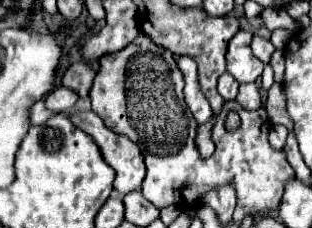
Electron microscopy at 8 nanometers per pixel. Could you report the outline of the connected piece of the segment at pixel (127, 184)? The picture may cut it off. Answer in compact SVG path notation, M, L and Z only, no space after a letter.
M93 111L75 113L71 119L77 127L81 127L85 133L89 133L95 139L103 159L115 169L117 173L115 189L121 195L139 189L145 179L145 163L139 147L127 137L107 129L103 125L103 119L97 117Z

